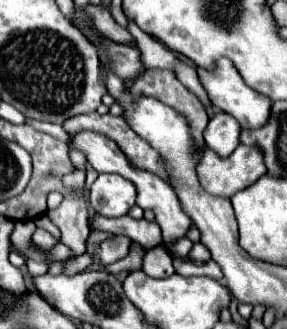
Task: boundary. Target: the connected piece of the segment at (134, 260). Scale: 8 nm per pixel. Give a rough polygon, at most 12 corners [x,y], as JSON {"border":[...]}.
{"border":[[133,243],[129,255],[107,265],[109,273],[139,271],[145,249]]}

